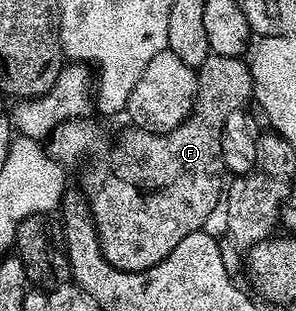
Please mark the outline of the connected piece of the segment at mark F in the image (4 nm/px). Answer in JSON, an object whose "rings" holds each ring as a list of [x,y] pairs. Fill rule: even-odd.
{"rings":[[[214,53],[197,68],[199,87],[195,91],[195,110],[177,129],[172,131],[144,131],[132,126],[115,143],[107,163],[95,163],[83,175],[81,190],[87,196],[91,220],[99,232],[101,253],[122,271],[144,271],[157,265],[189,233],[203,230],[206,217],[216,208],[217,199],[225,194],[225,168],[222,161],[222,127],[228,117],[242,112],[253,99],[255,86],[251,80],[251,68],[240,57],[225,57]]]}

